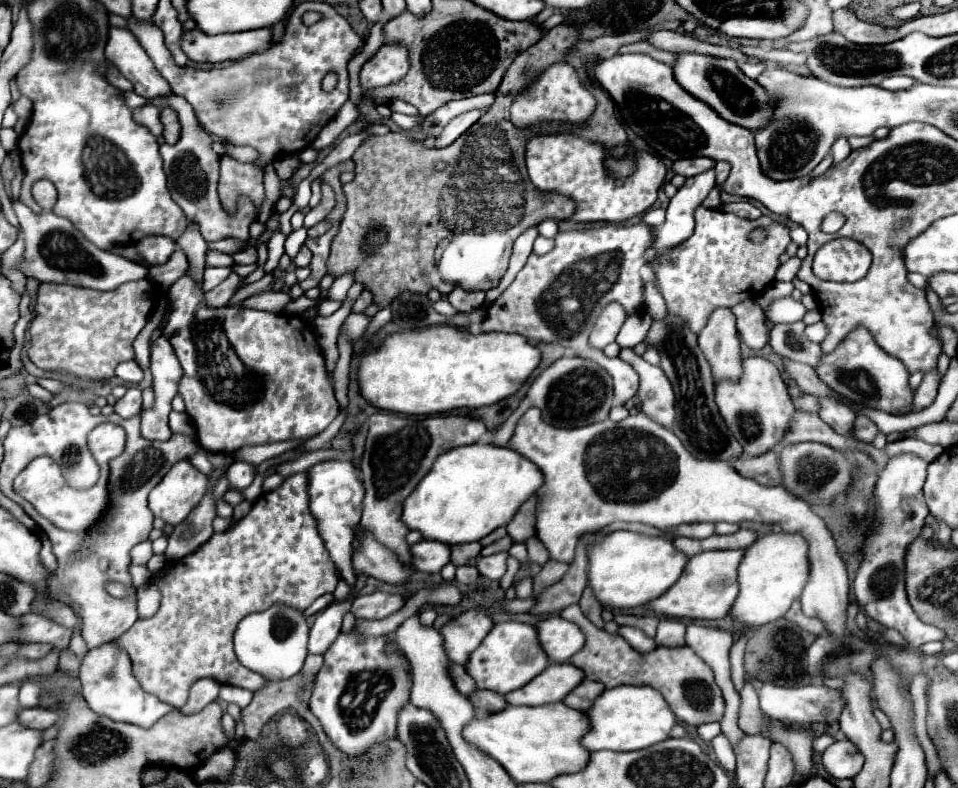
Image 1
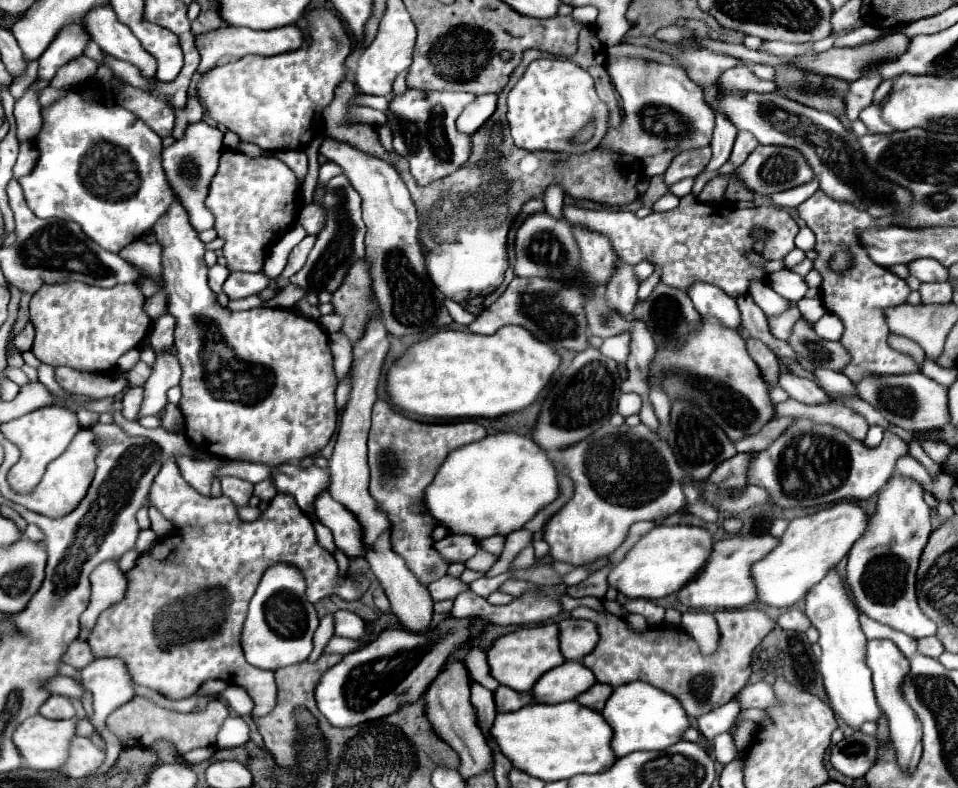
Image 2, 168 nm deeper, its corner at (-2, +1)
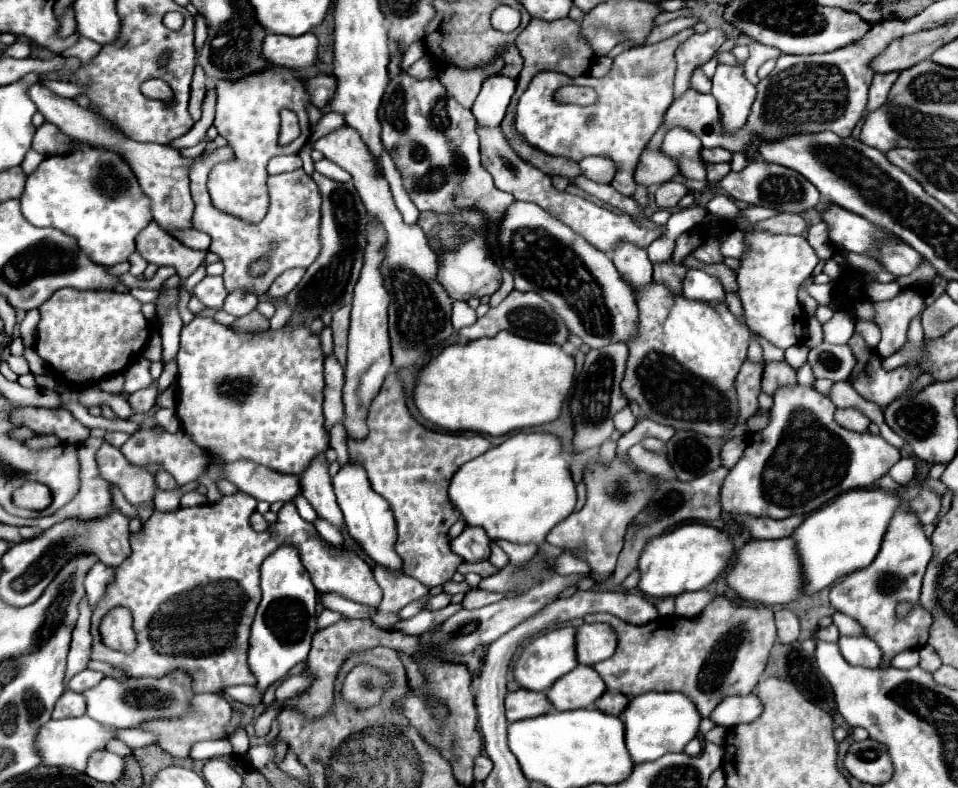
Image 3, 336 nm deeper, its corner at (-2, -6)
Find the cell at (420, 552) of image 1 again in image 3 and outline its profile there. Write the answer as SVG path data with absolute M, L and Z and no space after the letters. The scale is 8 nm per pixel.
M466 528L450 542L450 548L464 562L482 562L490 556L490 538L482 528Z

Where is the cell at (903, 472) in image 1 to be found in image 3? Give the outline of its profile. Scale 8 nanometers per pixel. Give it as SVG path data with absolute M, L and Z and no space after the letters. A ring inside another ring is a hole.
M910 506L896 508L888 532L882 538L882 546L878 556L872 560L870 566L850 572L842 582L834 584L830 590L830 604L858 620L866 636L872 638L884 652L884 662L882 668L890 664L890 660L908 648L922 648L928 642L928 630L932 624L932 616L924 612L924 608L918 606L920 598L920 586L922 586L922 576L926 572L926 566L932 558L932 544L924 534L924 526L916 512ZM900 602L910 602L912 610L904 620L898 620L896 606Z

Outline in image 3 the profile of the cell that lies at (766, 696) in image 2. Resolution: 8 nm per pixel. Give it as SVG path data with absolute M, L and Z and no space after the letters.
M730 696L716 706L716 712L712 712L712 720L724 728L734 728L736 724L756 720L760 712L762 702L758 696Z

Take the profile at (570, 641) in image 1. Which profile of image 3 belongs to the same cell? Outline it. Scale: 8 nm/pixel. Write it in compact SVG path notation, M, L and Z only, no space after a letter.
M582 624L576 628L578 664L592 666L610 658L616 650L616 634L608 624Z

